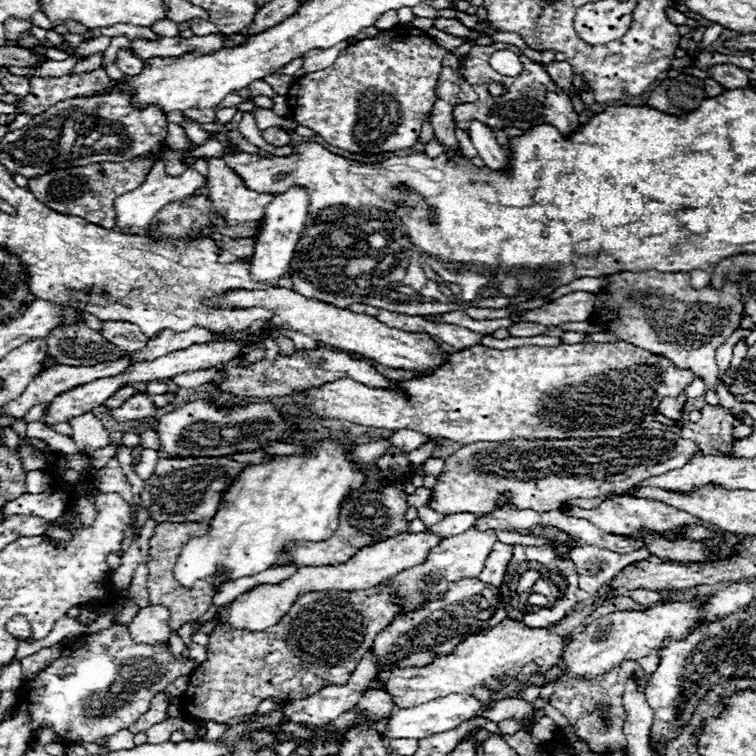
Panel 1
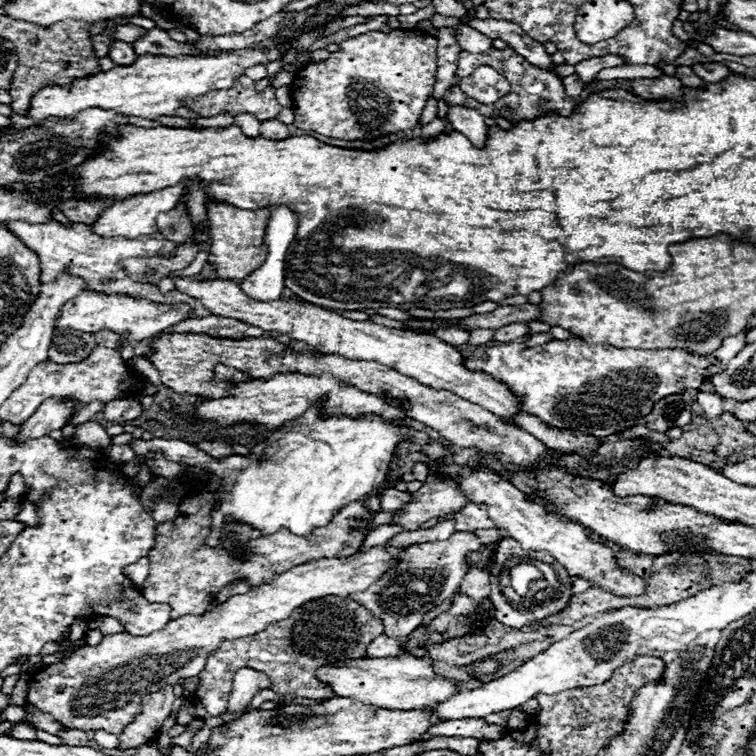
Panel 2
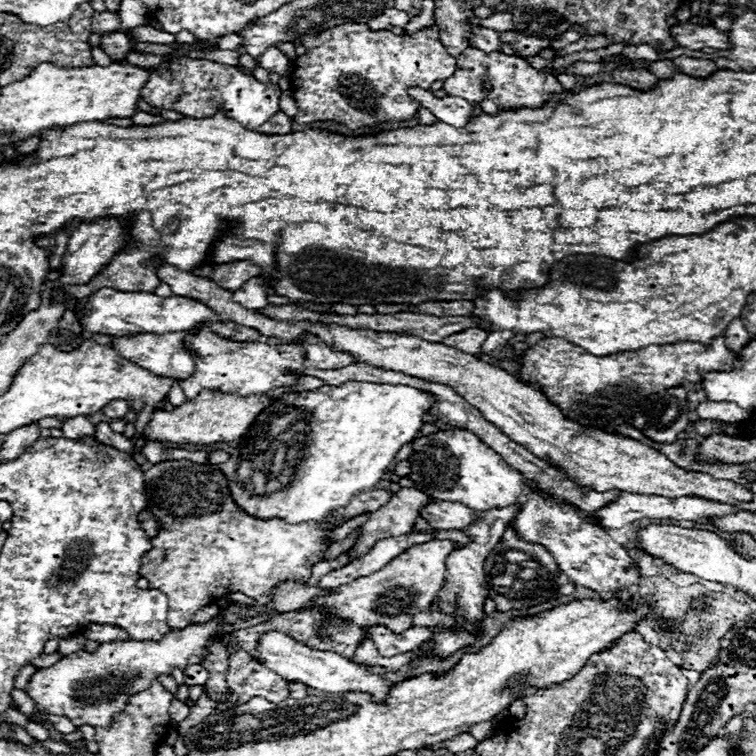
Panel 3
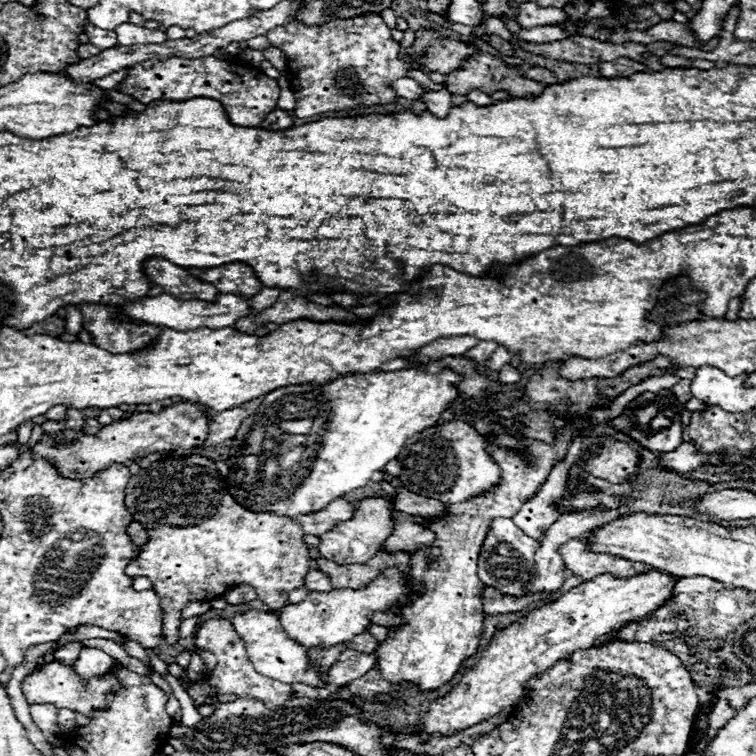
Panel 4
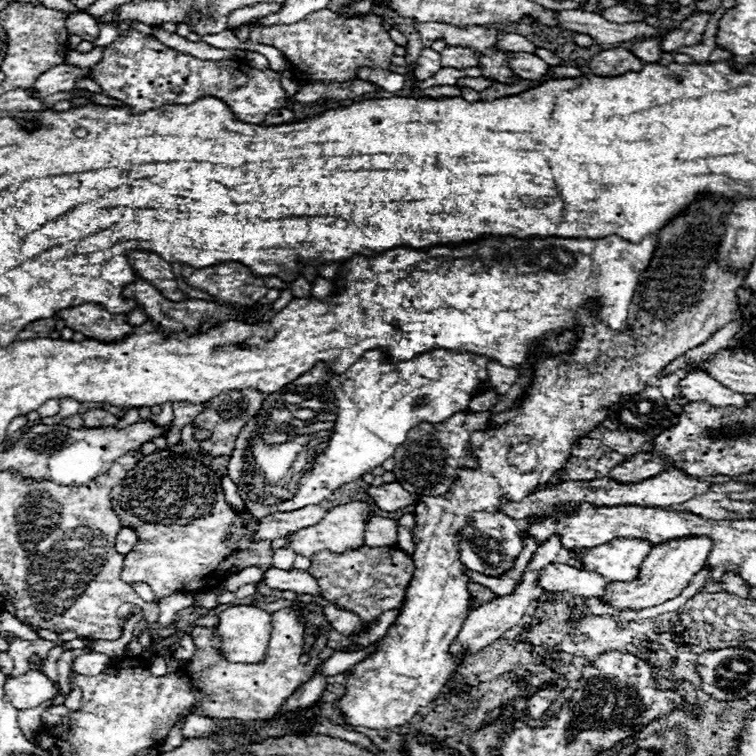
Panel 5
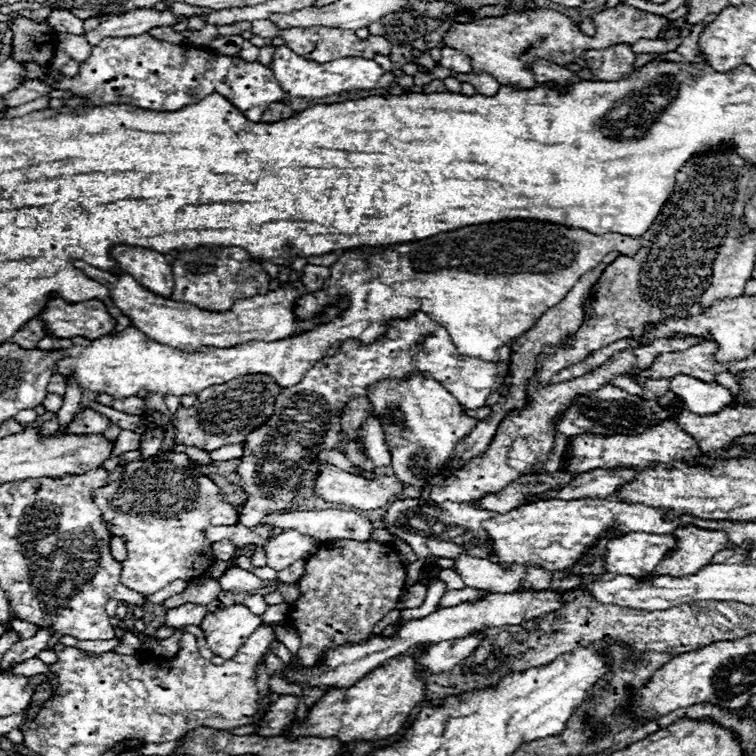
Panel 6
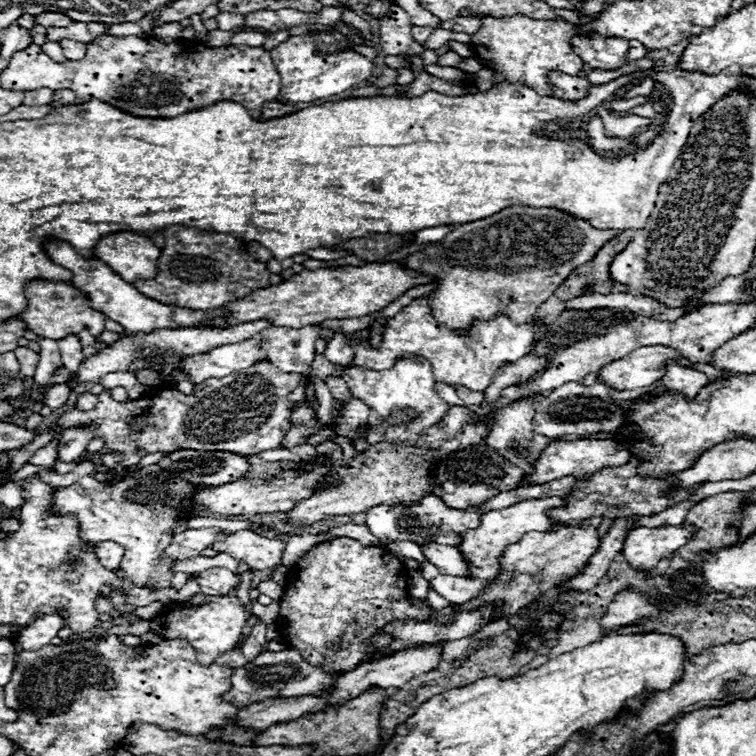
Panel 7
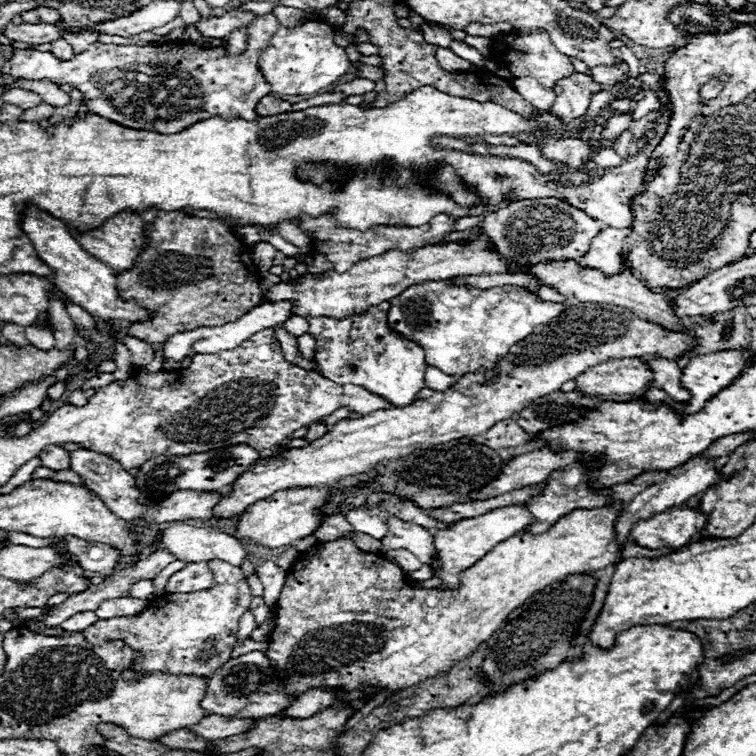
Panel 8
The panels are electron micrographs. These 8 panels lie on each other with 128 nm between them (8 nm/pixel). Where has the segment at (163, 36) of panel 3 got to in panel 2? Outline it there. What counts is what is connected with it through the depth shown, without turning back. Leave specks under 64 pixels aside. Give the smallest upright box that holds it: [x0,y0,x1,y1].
[114,24,146,42]

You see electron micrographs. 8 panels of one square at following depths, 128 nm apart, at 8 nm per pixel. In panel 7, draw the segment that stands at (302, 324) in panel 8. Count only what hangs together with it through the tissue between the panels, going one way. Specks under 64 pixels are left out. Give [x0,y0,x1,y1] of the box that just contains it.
[318,314,374,332]

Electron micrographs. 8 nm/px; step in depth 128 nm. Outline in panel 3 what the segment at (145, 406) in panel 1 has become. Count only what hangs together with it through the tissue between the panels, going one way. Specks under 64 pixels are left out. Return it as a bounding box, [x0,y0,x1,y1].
[102,402,130,420]

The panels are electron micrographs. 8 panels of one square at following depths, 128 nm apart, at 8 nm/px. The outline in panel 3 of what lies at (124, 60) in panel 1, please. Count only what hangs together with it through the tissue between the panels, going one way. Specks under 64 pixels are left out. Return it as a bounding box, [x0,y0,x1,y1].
[100,32,130,60]

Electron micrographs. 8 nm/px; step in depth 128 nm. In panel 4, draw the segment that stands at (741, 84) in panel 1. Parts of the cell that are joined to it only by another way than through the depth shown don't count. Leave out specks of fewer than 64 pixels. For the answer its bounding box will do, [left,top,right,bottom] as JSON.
[660,54,690,68]

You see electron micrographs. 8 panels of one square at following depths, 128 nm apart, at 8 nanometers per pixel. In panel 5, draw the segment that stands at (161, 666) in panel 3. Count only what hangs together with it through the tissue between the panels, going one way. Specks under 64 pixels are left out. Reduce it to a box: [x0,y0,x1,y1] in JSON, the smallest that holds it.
[4,670,60,710]

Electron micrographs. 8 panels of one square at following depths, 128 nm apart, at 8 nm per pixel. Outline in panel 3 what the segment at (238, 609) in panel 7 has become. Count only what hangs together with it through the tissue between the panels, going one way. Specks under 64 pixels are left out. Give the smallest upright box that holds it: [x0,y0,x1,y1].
[258,630,394,702]

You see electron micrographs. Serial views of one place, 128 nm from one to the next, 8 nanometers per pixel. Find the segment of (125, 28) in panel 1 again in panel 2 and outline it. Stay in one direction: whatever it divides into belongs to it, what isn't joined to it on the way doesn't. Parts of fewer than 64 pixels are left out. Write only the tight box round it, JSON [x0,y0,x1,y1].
[132,28,228,56]

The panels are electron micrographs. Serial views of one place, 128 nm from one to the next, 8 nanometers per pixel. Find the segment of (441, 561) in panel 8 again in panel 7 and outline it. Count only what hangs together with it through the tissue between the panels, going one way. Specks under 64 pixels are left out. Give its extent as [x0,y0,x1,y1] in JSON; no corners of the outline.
[460,498,562,580]

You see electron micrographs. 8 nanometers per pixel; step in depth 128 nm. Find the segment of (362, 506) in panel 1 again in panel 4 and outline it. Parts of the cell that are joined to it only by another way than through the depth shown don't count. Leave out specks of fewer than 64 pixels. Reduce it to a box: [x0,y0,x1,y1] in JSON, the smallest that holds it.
[124,456,308,646]

